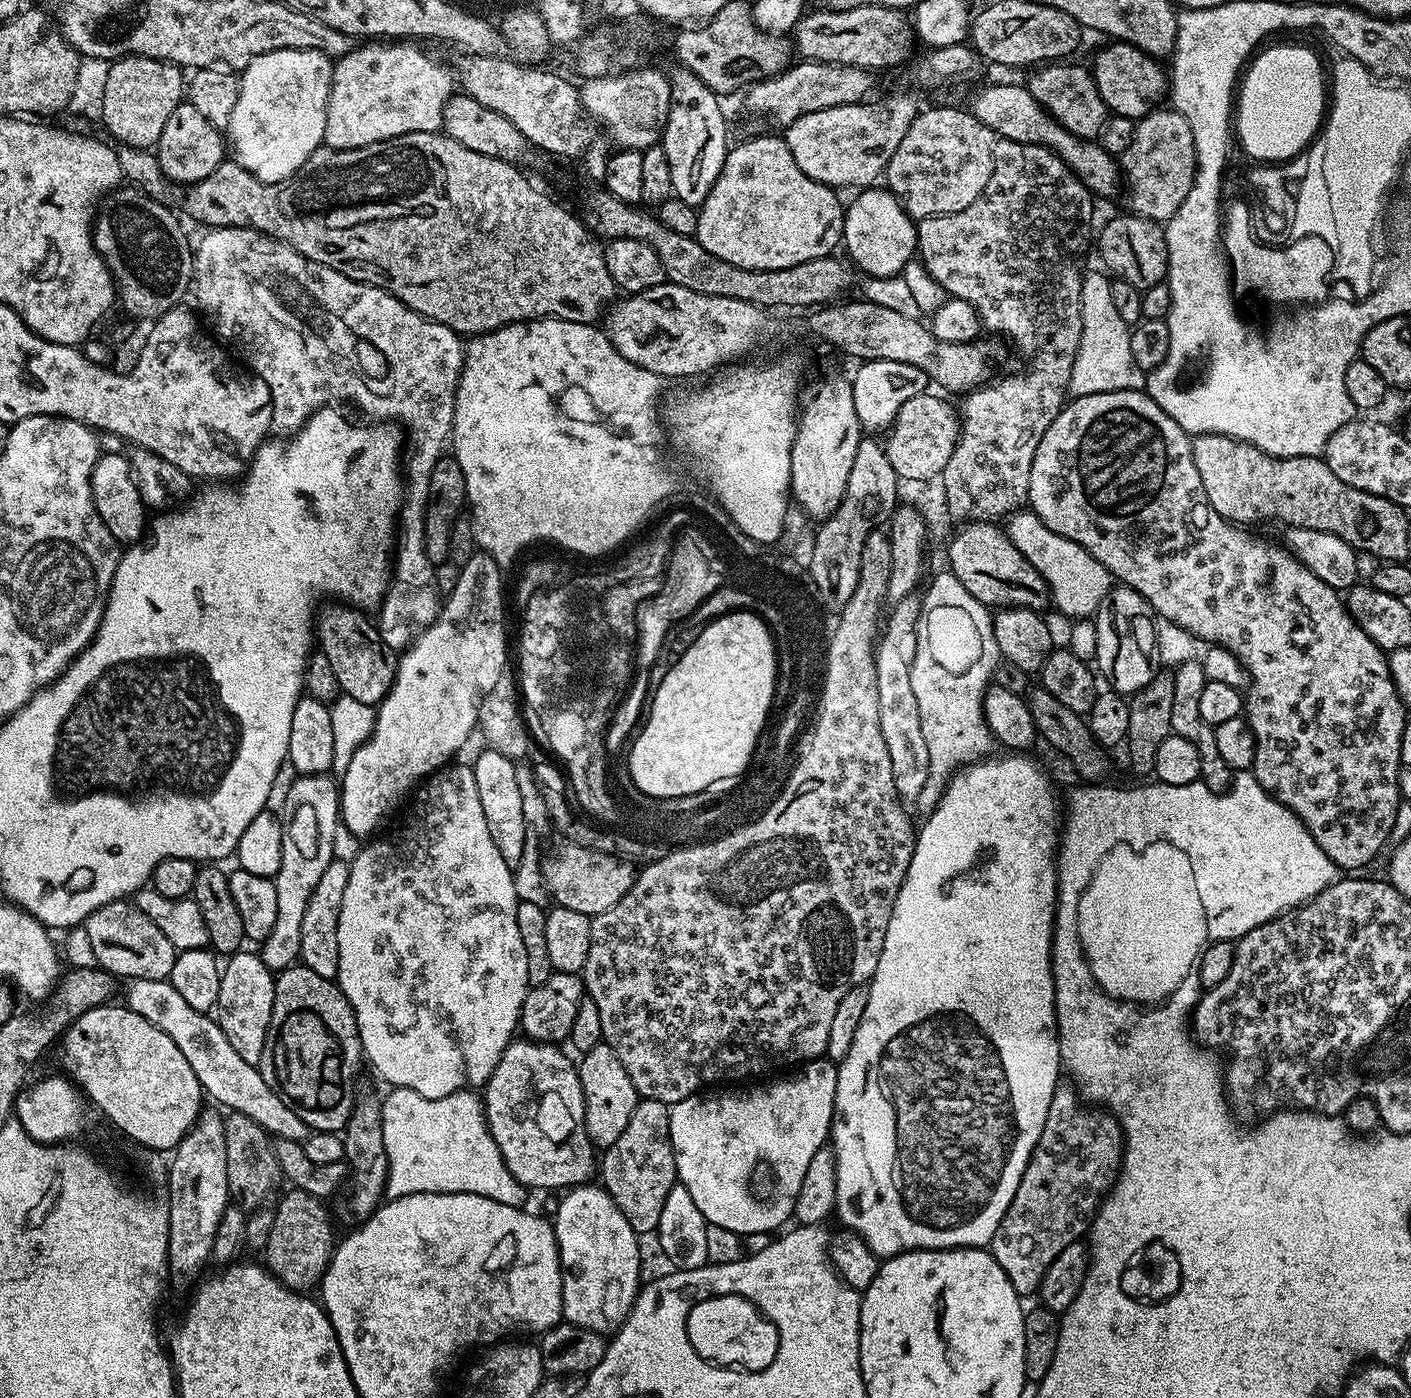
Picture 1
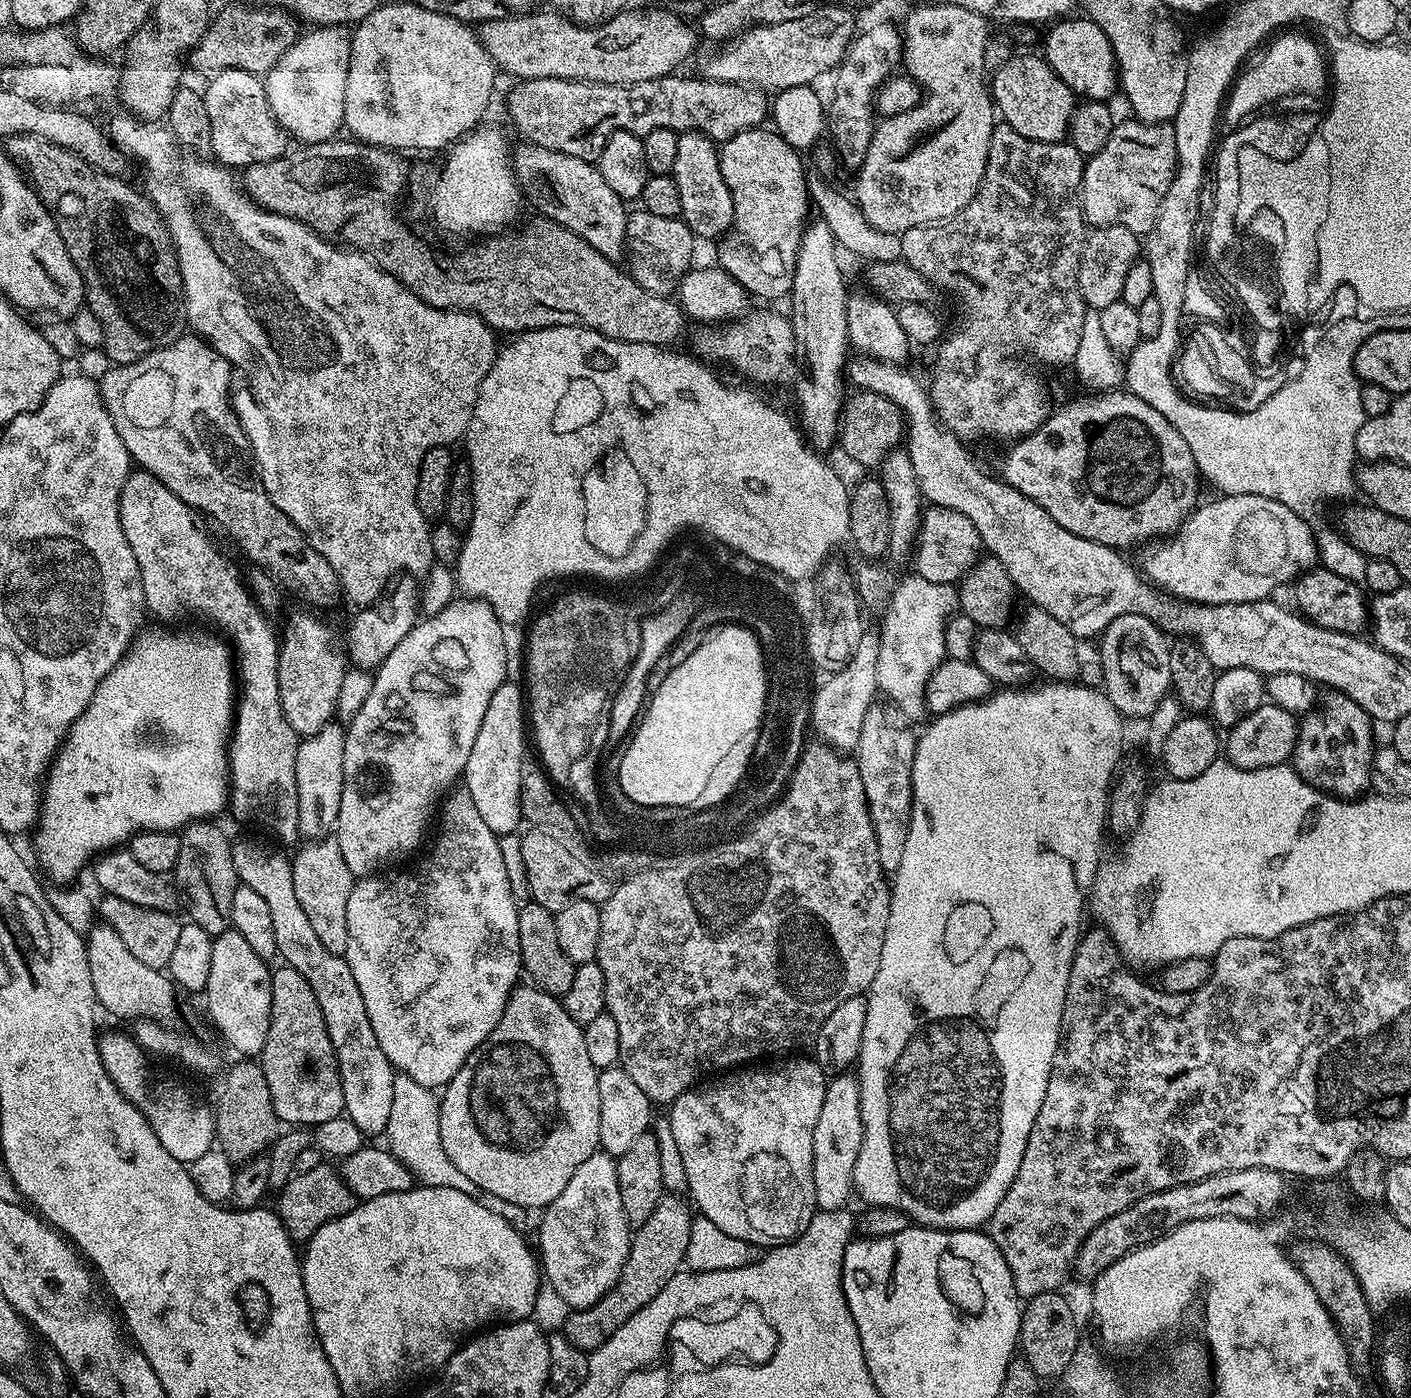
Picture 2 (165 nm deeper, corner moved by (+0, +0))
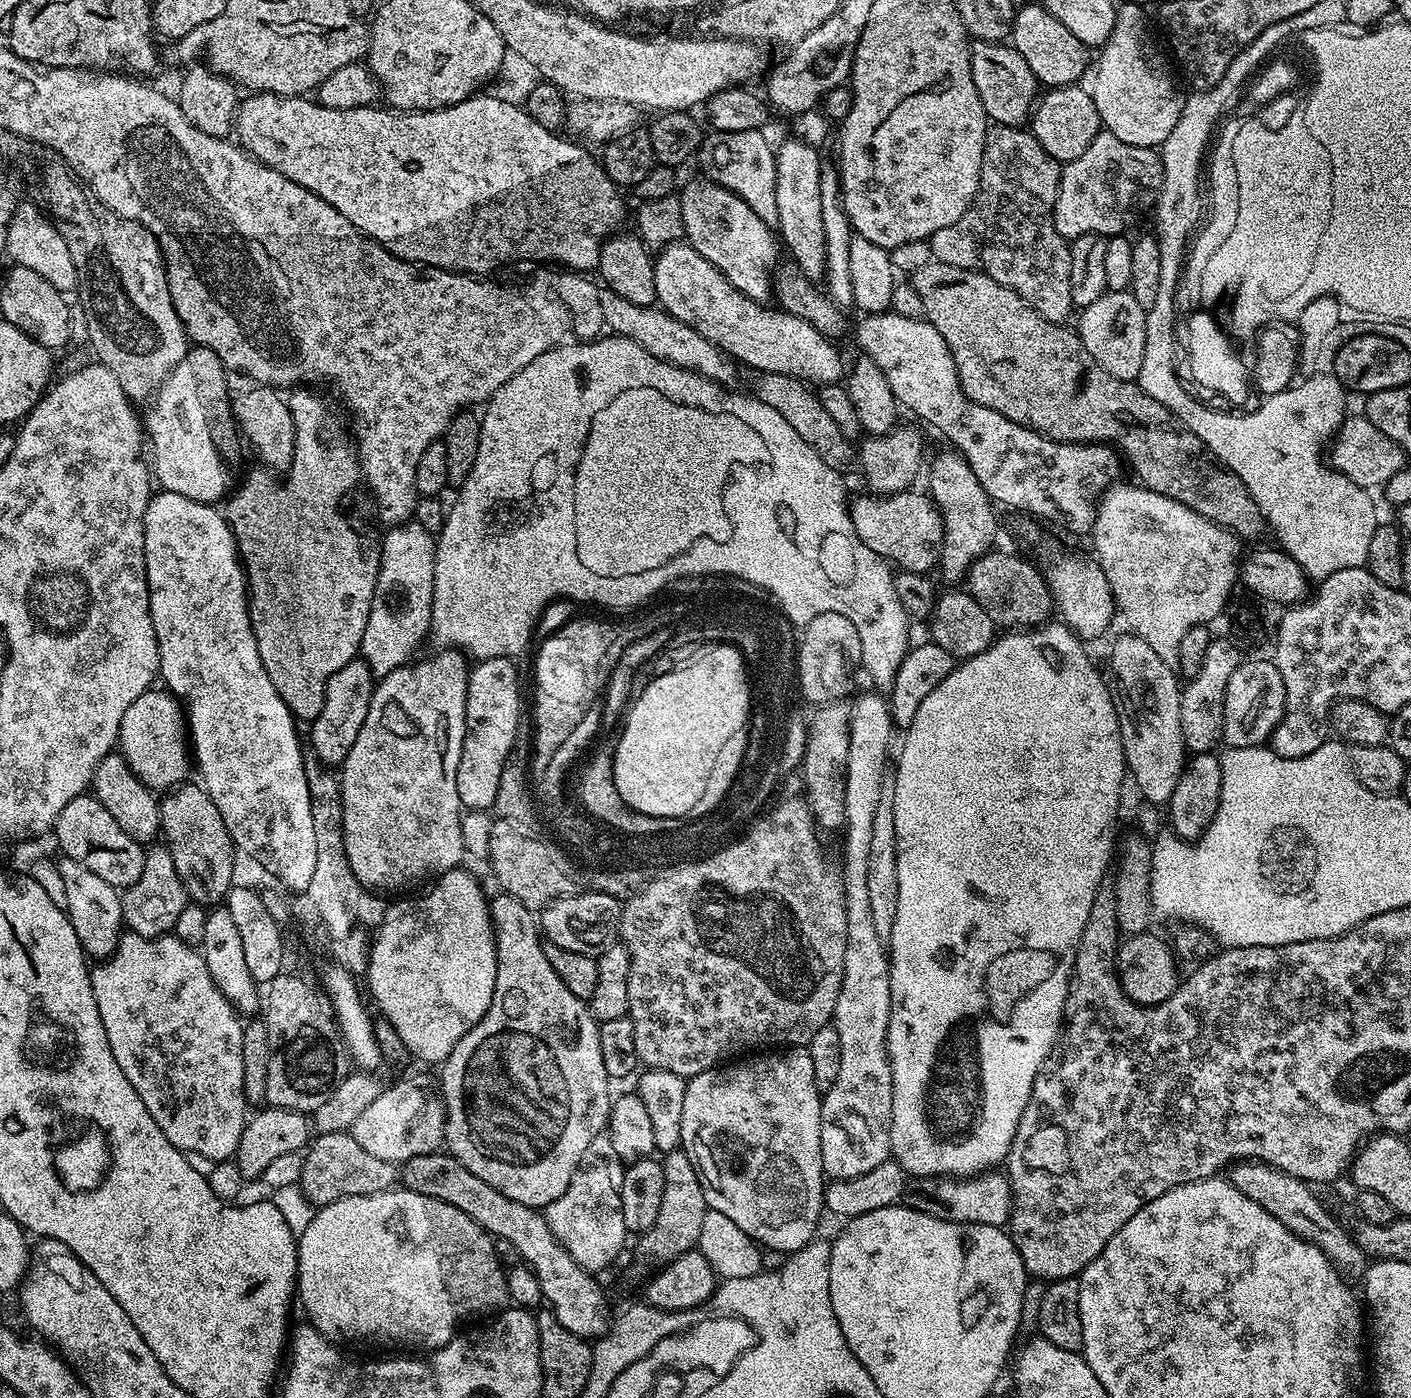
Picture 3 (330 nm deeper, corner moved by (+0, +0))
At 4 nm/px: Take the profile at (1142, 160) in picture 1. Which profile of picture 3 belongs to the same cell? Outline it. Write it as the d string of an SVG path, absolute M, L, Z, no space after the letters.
M1101 130L1083 154L1061 167L1052 224L1069 242L1086 234L1107 238L1127 233L1127 228L1155 205L1163 173L1157 149L1130 146L1130 142Z

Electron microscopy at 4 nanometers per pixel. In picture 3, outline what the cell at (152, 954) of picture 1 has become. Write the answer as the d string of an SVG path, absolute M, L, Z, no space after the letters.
M167 846L156 847L149 847L144 853L142 878L138 878L138 882L134 882L122 892L122 910L127 931L137 932L139 936L162 936L171 933L178 922L178 914L182 914L182 910L190 903L188 891L184 888L182 878L178 876L170 850Z

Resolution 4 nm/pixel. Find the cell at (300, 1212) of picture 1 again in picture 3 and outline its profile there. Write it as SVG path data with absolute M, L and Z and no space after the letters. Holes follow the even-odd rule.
M351 1131L321 1132L307 1145L299 1188L313 1206L335 1204L342 1198L379 1196L398 1184L397 1165L374 1158L358 1142ZM317 1139L317 1140L316 1140ZM316 1140L316 1141L315 1141Z

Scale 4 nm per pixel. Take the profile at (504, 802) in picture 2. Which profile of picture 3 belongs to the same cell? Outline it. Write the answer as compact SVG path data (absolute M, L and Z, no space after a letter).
M506 656L486 658L468 673L466 734L462 758L458 758L458 798L465 809L491 809L495 805L502 770L507 767L508 758L518 744L520 676L512 664L515 663Z

